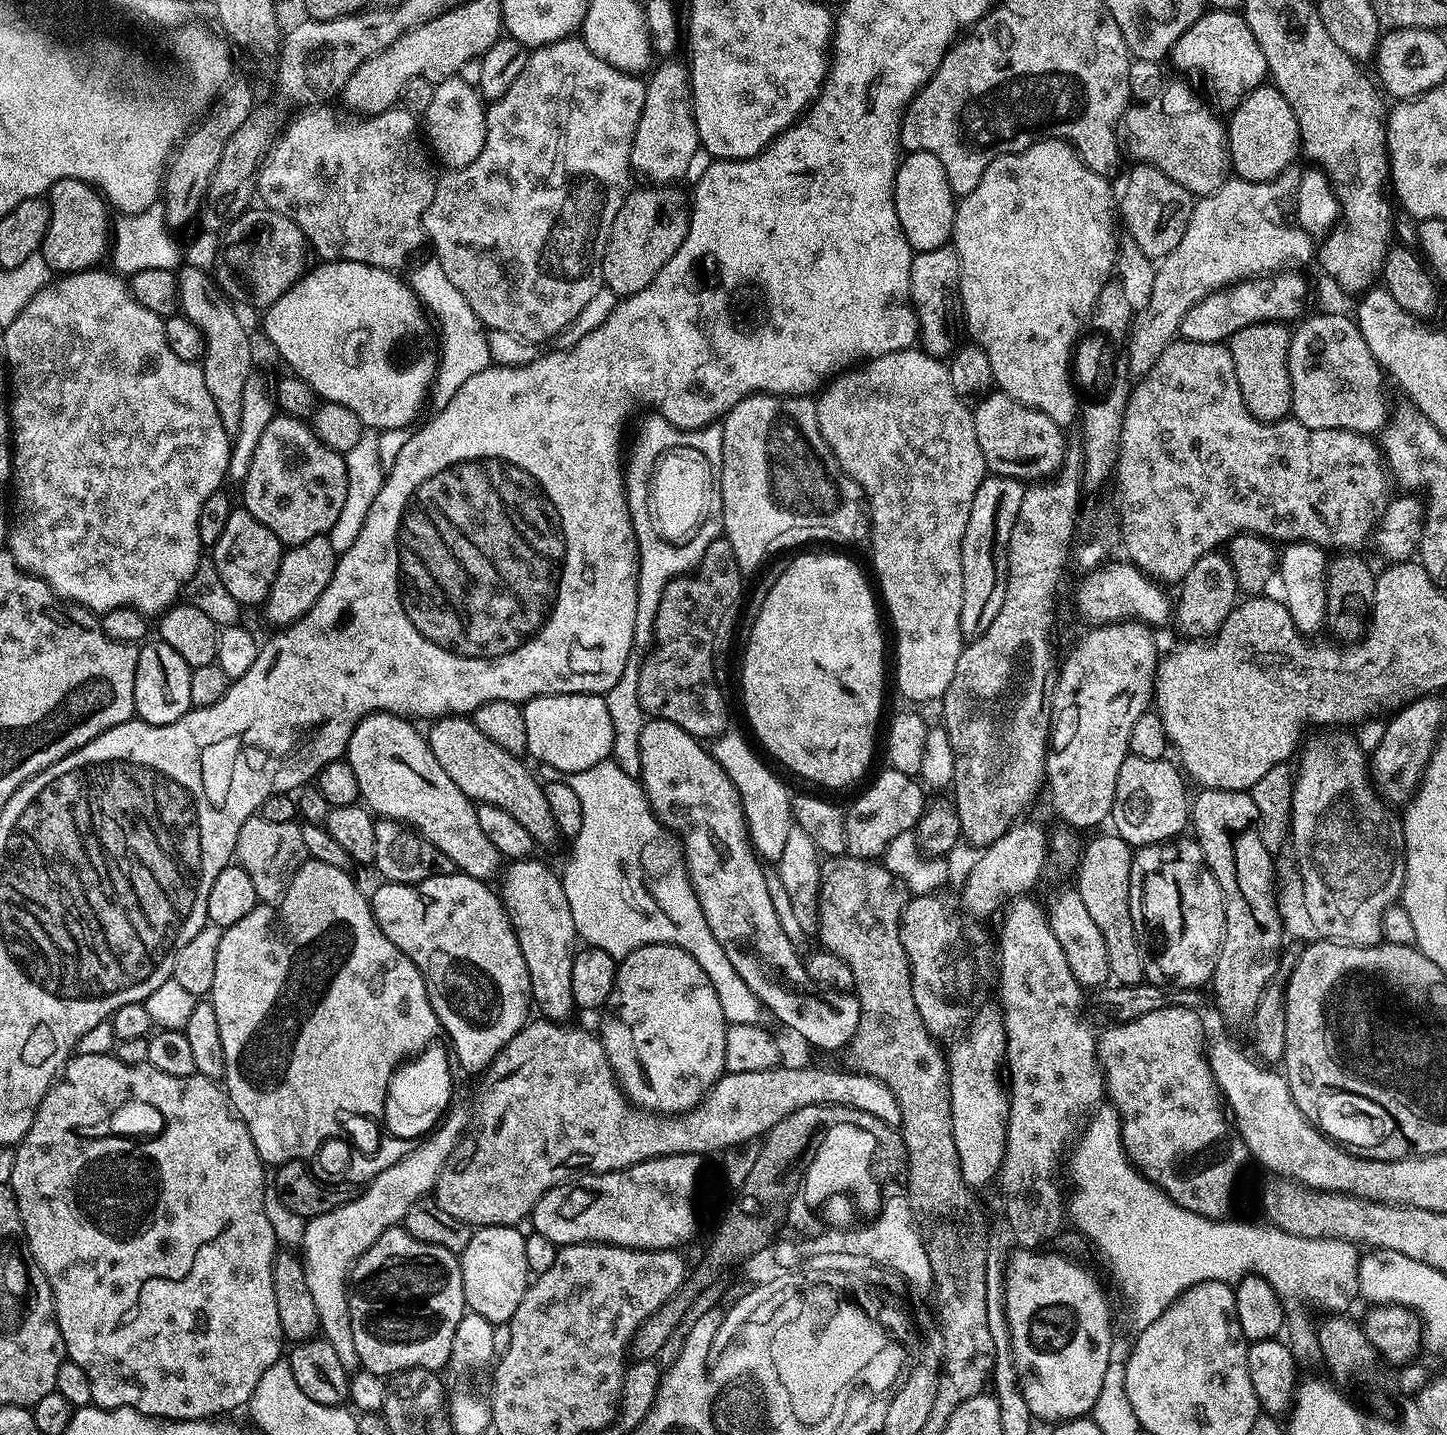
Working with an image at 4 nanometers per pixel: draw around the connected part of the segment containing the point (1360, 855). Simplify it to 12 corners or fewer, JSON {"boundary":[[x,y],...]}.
{"boundary":[[1344,730],[1303,745],[1290,848],[1317,937],[1378,944],[1404,822]]}

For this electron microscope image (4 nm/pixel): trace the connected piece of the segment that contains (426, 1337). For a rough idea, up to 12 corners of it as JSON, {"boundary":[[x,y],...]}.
{"boundary":[[386,1230],[352,1267],[360,1368],[452,1360],[457,1253]]}

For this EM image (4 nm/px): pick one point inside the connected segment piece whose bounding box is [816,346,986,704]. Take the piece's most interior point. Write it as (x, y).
(895, 424)

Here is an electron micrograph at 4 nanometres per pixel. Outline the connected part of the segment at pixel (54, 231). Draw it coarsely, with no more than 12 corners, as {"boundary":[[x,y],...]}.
{"boundary":[[85,180],[54,182],[39,255],[87,272],[110,248],[110,208]]}

